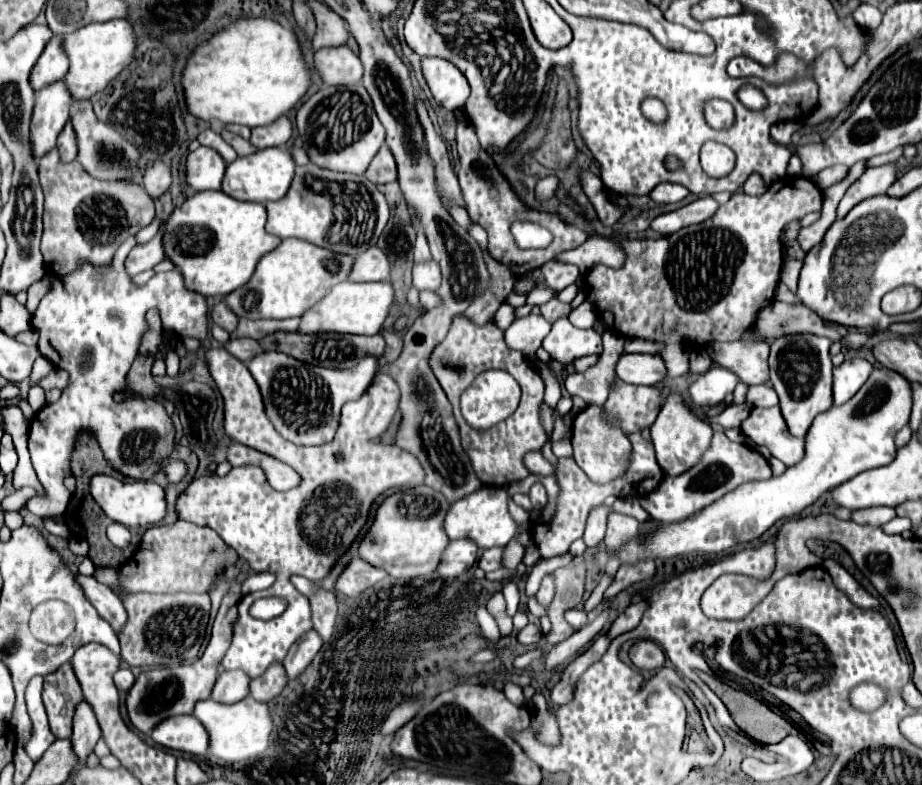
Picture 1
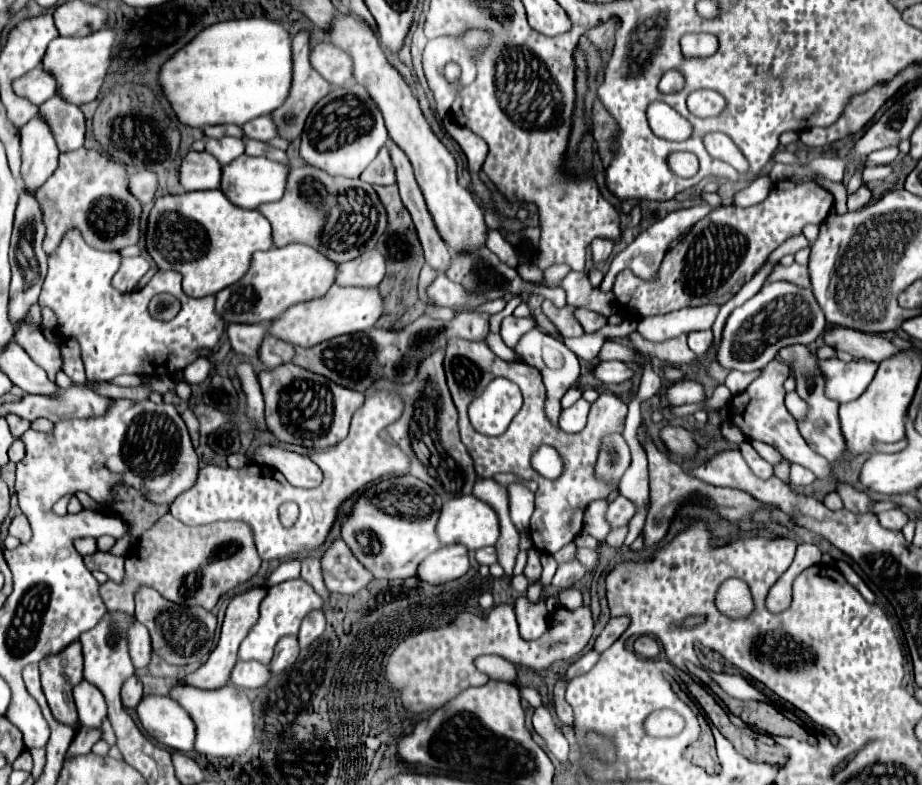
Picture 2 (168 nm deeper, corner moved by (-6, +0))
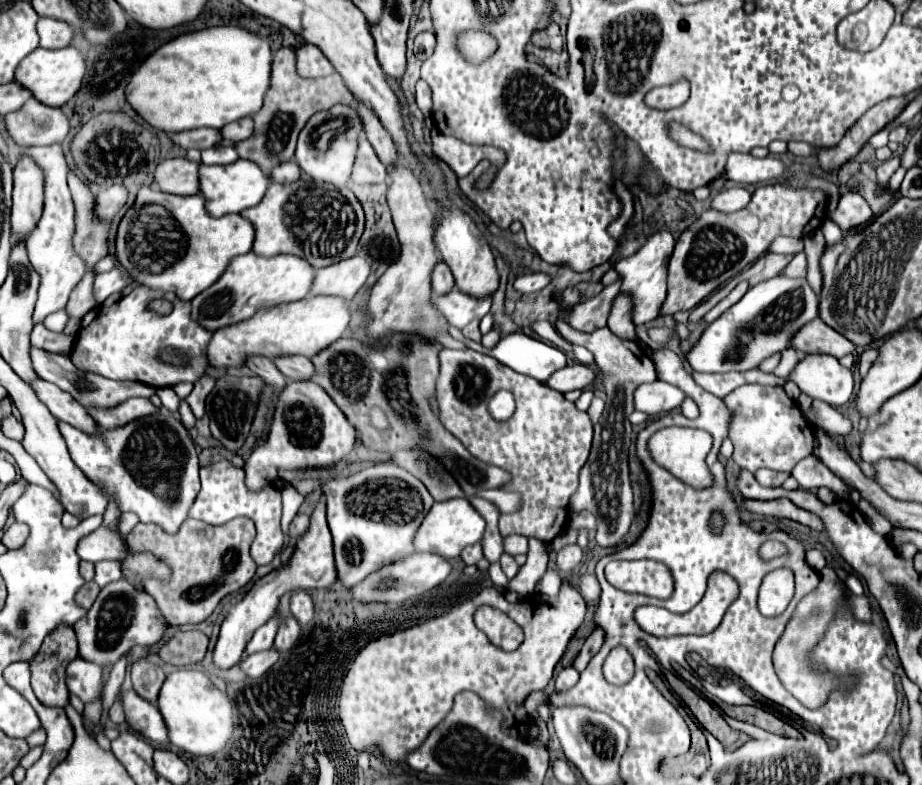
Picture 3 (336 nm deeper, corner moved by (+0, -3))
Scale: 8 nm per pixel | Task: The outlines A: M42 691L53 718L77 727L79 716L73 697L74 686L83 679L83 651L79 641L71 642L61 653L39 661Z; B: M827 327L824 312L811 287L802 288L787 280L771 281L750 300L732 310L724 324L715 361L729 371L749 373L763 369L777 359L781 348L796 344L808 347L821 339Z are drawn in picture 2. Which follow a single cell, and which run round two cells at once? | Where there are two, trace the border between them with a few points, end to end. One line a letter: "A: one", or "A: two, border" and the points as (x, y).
A: one
B: one

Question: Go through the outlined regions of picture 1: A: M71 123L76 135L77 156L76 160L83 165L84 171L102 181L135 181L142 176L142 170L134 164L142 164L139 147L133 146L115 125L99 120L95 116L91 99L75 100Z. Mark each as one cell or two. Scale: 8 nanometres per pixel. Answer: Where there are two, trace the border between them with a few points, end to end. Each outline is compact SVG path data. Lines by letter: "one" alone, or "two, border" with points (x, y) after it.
A: one

